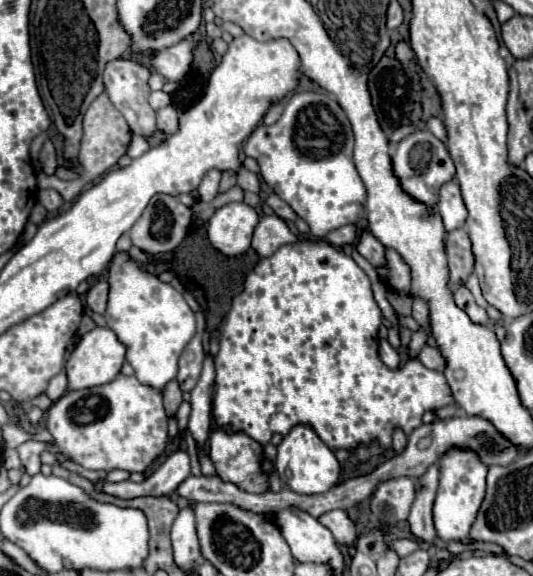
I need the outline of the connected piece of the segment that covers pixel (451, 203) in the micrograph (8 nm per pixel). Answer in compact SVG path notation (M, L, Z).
M448 182L440 188L440 196L438 196L438 214L444 222L446 234L462 228L468 216L468 210L464 206L464 200L460 196L460 186L456 182Z

